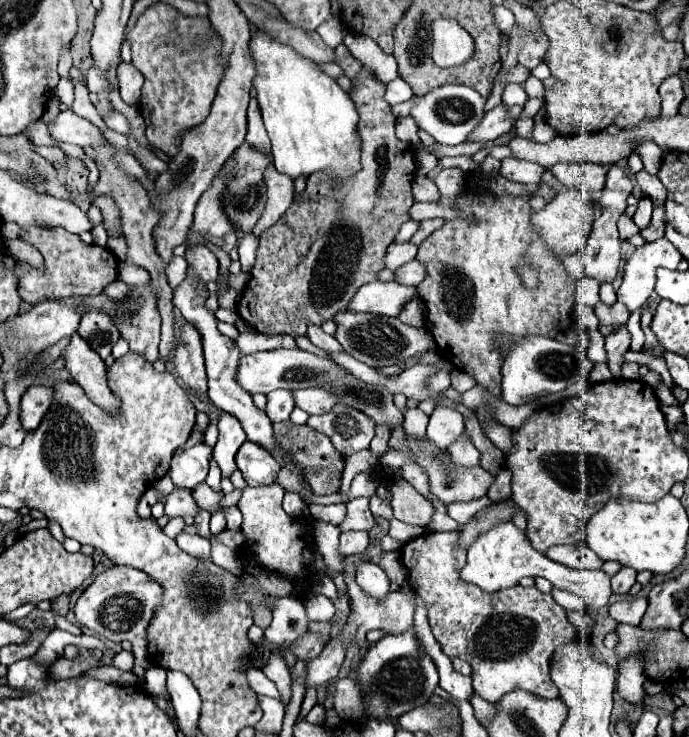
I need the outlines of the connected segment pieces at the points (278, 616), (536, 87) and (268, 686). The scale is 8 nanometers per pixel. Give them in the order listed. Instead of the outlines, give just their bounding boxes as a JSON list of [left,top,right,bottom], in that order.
[[265,598,307,650],[523,76,545,96],[247,668,281,700]]

